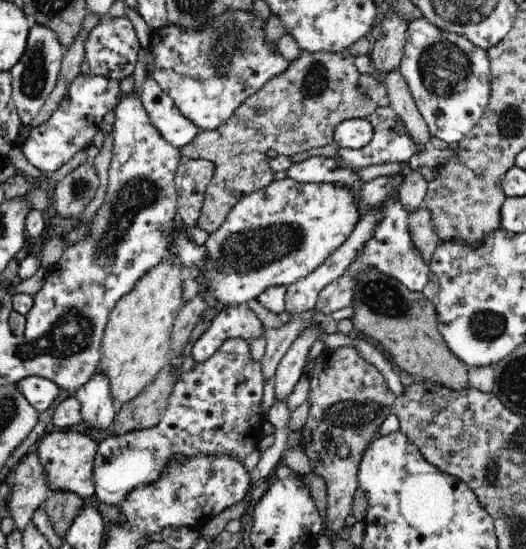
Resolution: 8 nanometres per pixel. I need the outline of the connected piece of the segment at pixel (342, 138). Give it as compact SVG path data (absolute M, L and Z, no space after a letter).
M352 118L334 127L333 144L341 151L353 152L367 146L373 137L373 126L367 119Z

